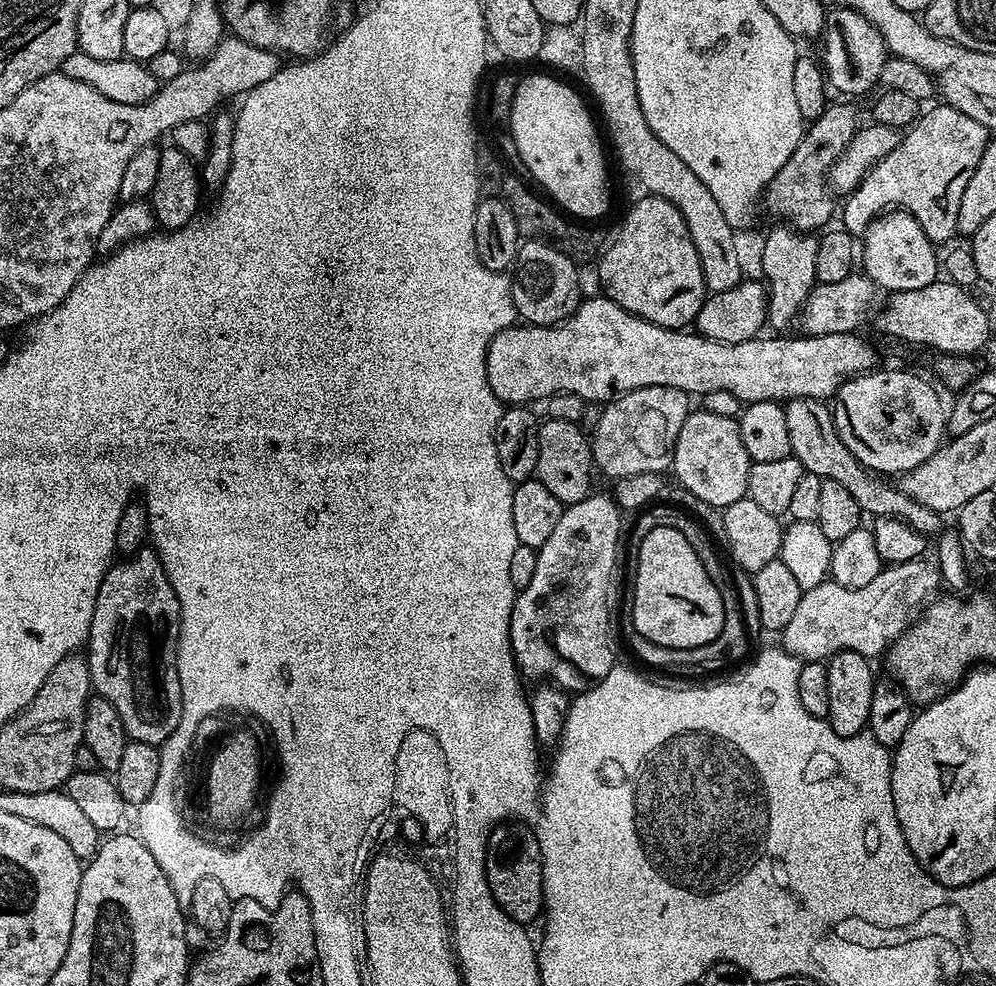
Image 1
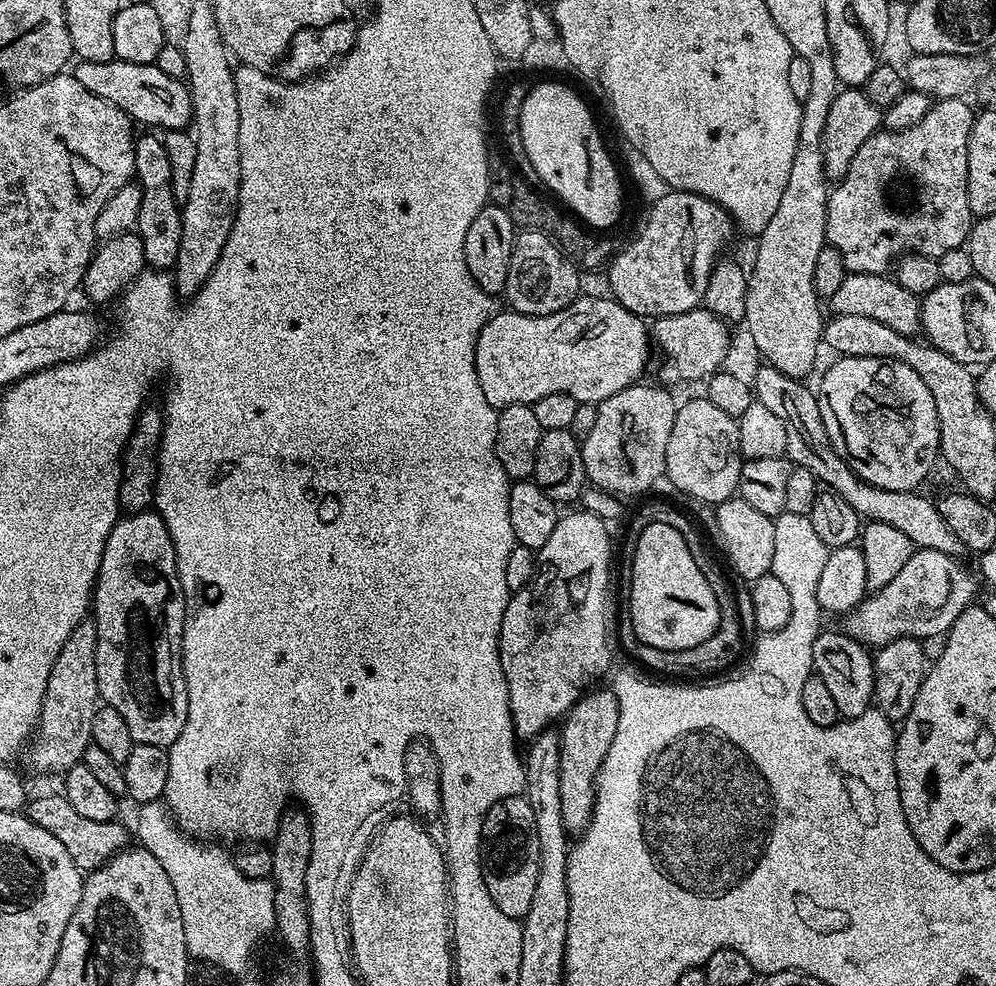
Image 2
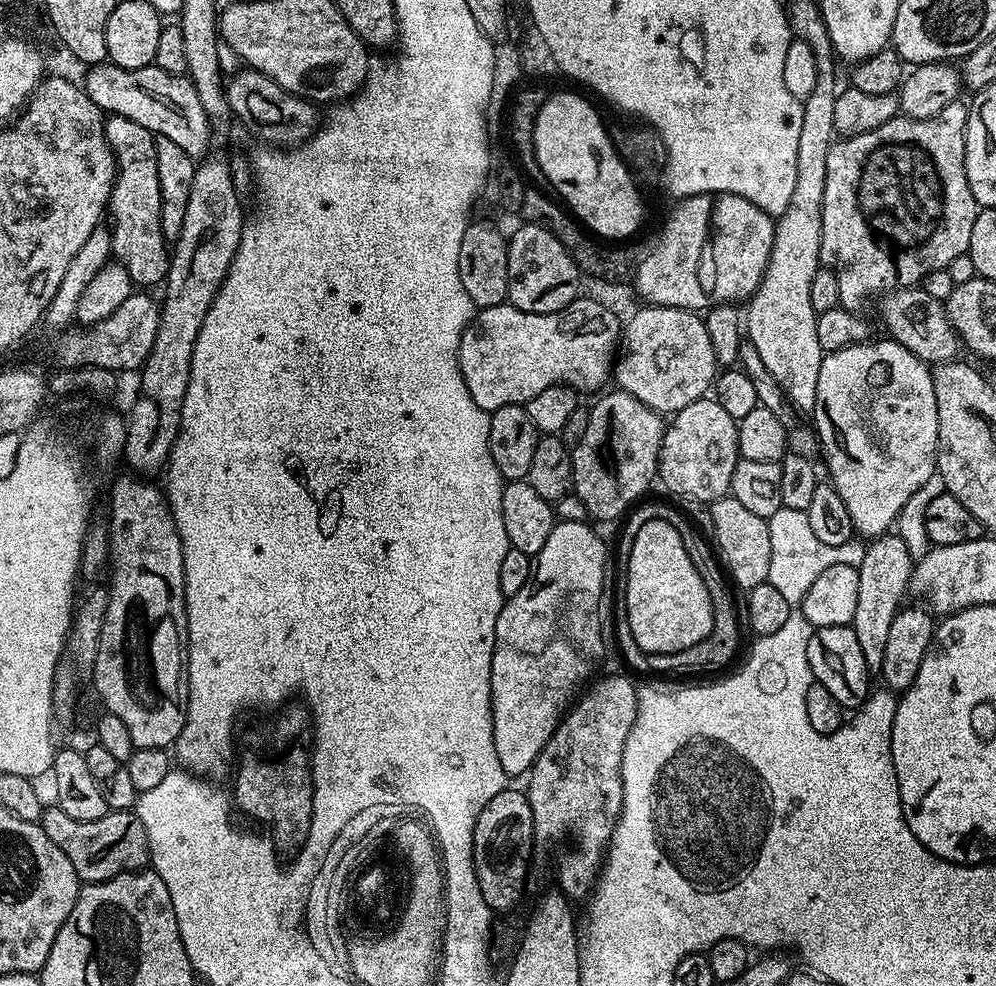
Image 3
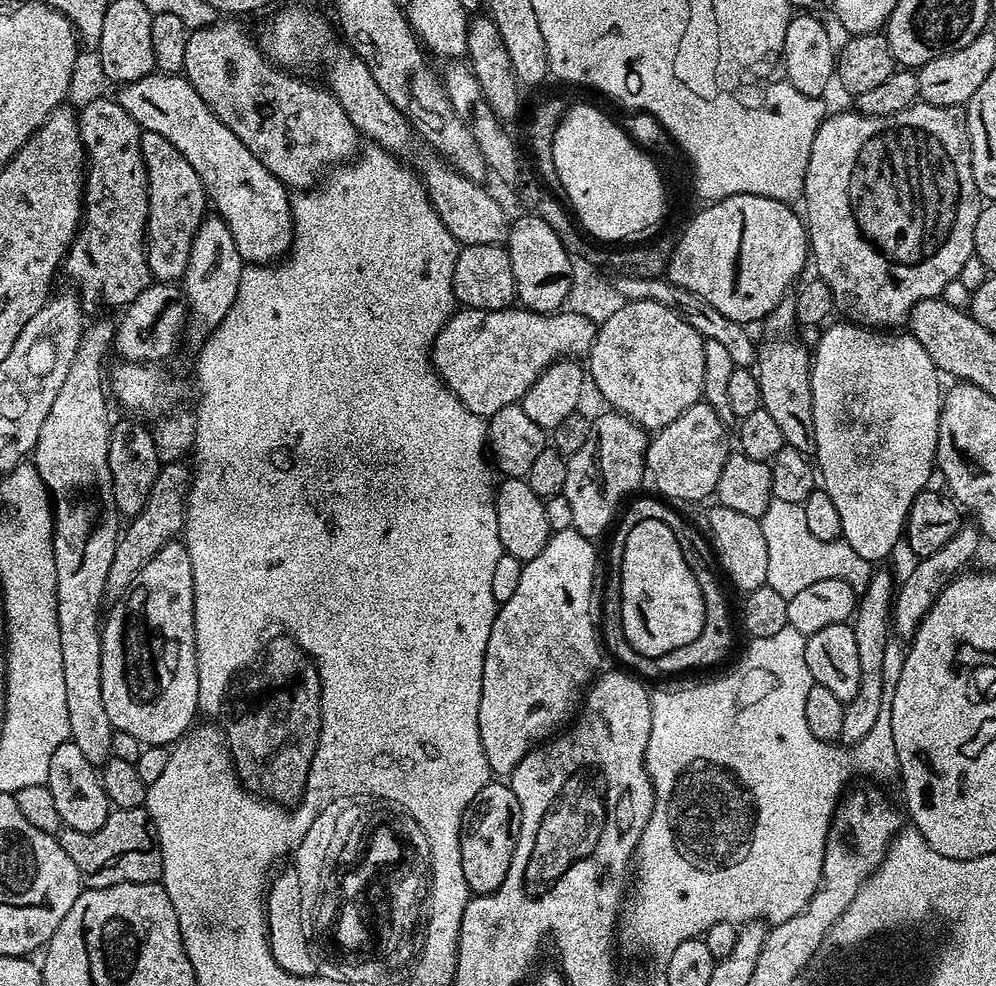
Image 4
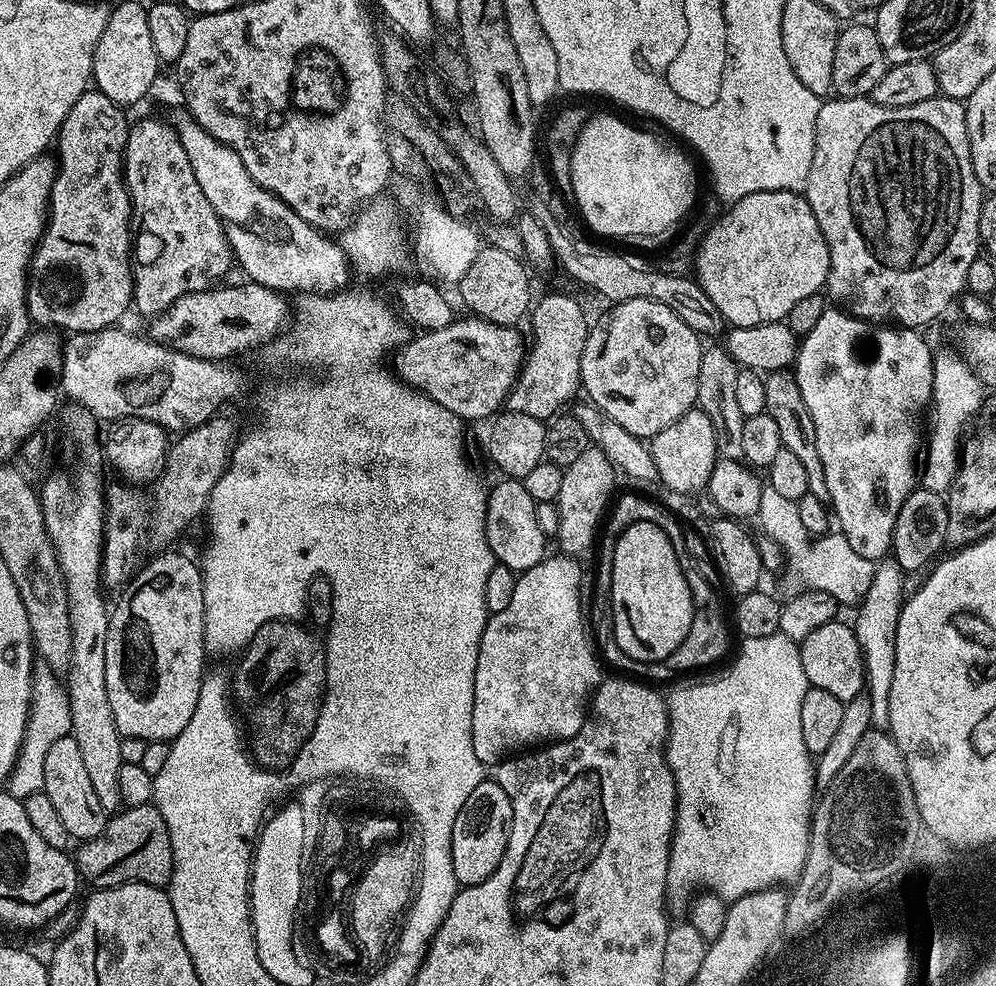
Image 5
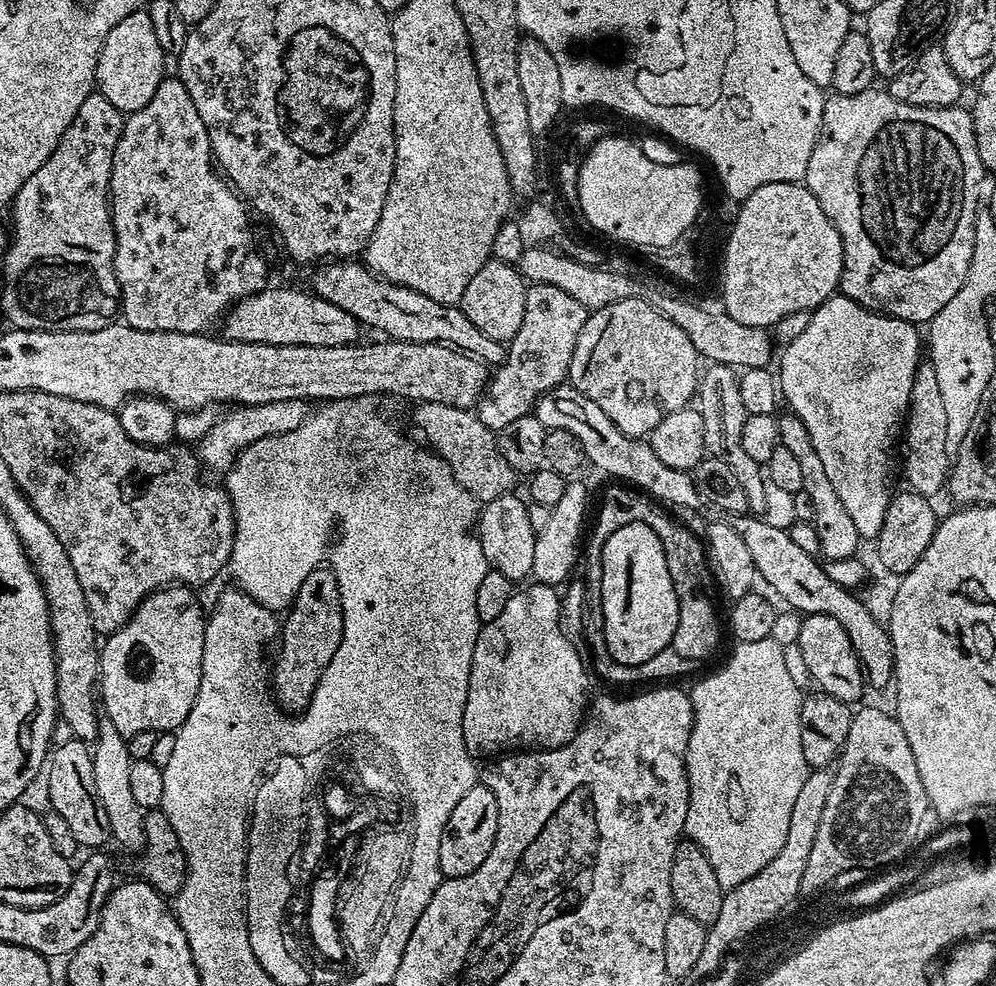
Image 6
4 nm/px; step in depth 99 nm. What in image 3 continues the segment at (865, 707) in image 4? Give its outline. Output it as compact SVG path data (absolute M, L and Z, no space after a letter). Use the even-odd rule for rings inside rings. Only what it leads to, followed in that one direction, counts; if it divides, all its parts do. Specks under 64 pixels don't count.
M900 535L878 536L867 545L865 558L858 567L858 607L850 627L858 634L858 647L862 649L862 658L866 658L869 673L880 671L882 658L886 655L890 622L894 622L896 613L905 603L904 595L909 595L913 567L914 559Z

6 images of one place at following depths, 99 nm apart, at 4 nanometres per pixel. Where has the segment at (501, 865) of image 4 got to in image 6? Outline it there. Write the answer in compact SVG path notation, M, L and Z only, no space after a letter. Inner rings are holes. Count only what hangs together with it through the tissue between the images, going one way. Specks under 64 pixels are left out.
M478 782L466 794L462 794L462 802L454 806L450 818L444 827L442 842L438 846L438 866L441 877L453 880L466 874L474 874L482 862L486 862L486 854L494 846L494 838L498 834L498 798L483 782Z

